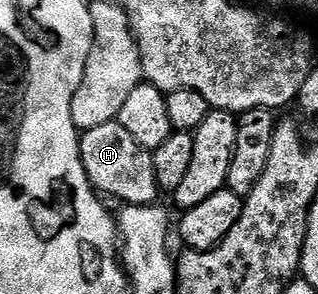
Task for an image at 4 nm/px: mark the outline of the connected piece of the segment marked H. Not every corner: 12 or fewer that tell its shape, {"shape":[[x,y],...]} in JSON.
{"shape":[[119,122],[82,132],[100,196],[146,207],[161,192],[153,157]]}

